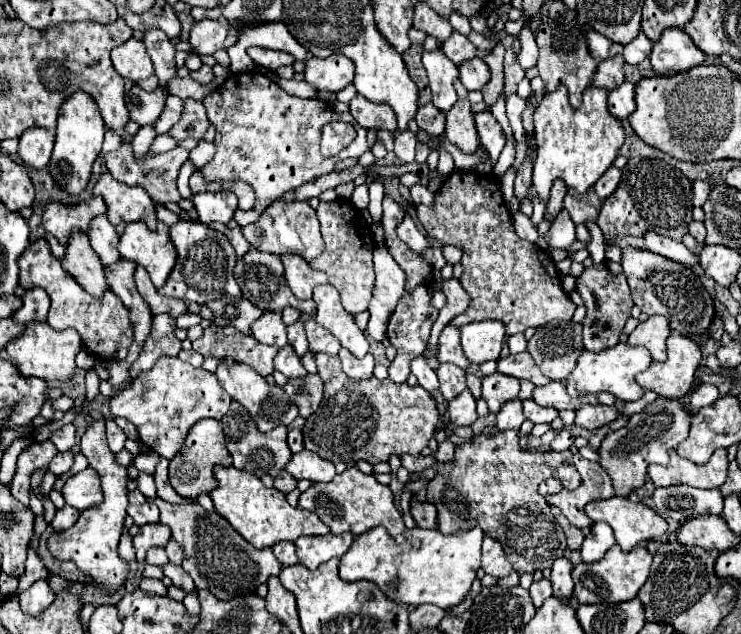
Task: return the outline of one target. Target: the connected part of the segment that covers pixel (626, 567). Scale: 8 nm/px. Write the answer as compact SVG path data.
M614 544L602 560L586 564L580 562L572 570L574 578L574 596L578 604L598 604L598 602L622 602L630 600L638 594L640 586L646 582L652 564L652 554L644 546L634 546L634 550L624 552L618 544Z

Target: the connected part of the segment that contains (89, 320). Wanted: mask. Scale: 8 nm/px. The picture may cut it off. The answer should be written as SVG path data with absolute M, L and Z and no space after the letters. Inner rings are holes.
M44 238L34 240L18 258L20 266L20 286L22 288L34 288L40 286L48 292L52 306L48 312L48 324L54 330L74 328L82 336L82 342L90 354L102 360L122 360L126 358L128 346L134 340L134 324L130 322L130 310L114 298L110 290L104 292L102 298L96 298L88 294L66 270L62 270L60 260L54 258L50 252L50 246Z

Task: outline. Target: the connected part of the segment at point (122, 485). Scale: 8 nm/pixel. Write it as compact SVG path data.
M94 420L94 424L88 426L86 434L80 440L80 450L86 456L88 466L98 470L98 474L100 474L104 502L84 510L72 528L68 528L64 532L50 534L48 550L58 560L76 562L76 566L84 574L88 574L94 582L98 582L106 590L114 592L126 580L126 574L128 574L128 564L122 558L118 558L118 540L122 536L126 506L128 506L128 488L126 488L128 486L128 472L122 464L116 462L114 454L110 452L108 444L106 444L104 420Z

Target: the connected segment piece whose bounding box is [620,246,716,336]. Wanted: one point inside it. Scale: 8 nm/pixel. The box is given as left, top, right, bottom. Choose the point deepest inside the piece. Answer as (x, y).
(659, 286)

